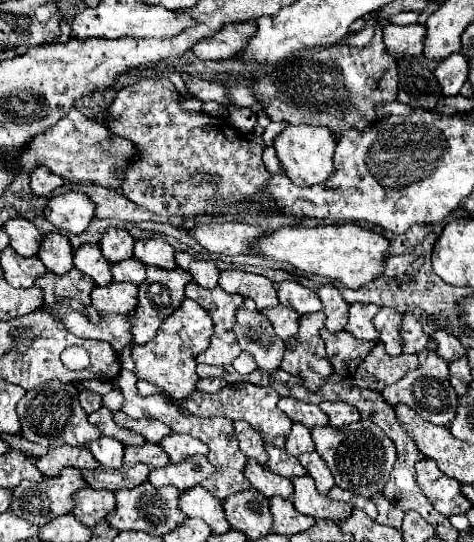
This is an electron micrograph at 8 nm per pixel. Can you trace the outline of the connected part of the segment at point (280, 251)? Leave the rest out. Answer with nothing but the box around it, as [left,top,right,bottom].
[255,223,389,289]

